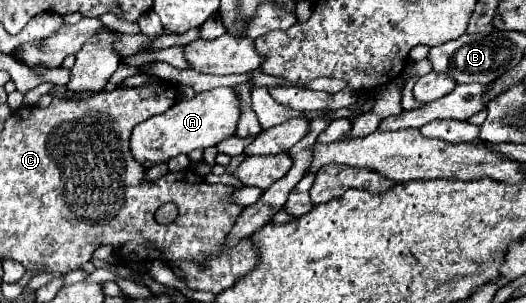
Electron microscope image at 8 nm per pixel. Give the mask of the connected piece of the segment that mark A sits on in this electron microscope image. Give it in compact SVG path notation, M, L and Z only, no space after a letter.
M214 88L208 92L200 92L192 100L182 100L164 114L152 116L138 124L130 140L132 154L142 166L150 168L154 164L168 162L178 154L190 154L192 150L216 146L222 140L234 136L240 114L240 98L232 88Z

